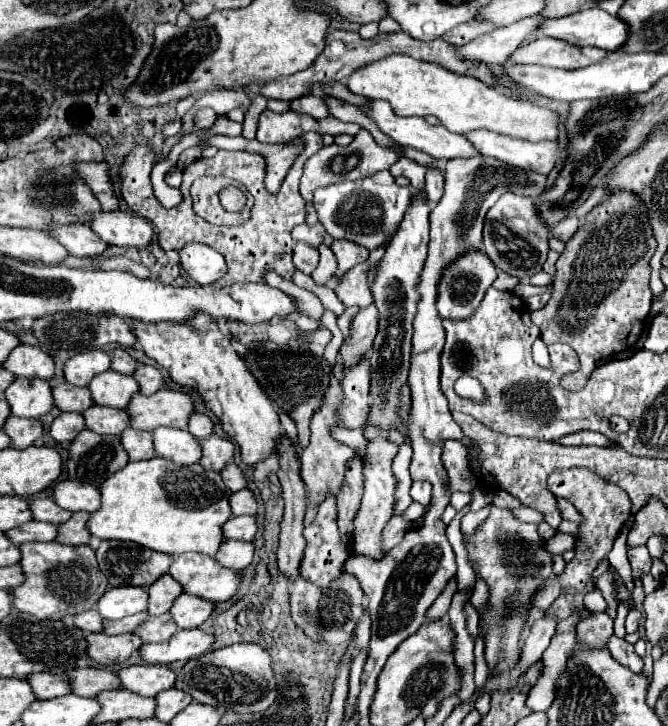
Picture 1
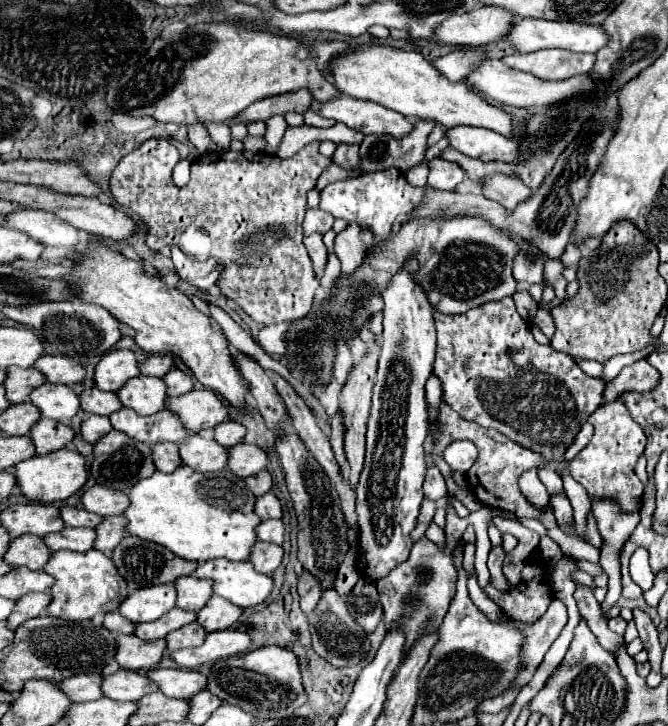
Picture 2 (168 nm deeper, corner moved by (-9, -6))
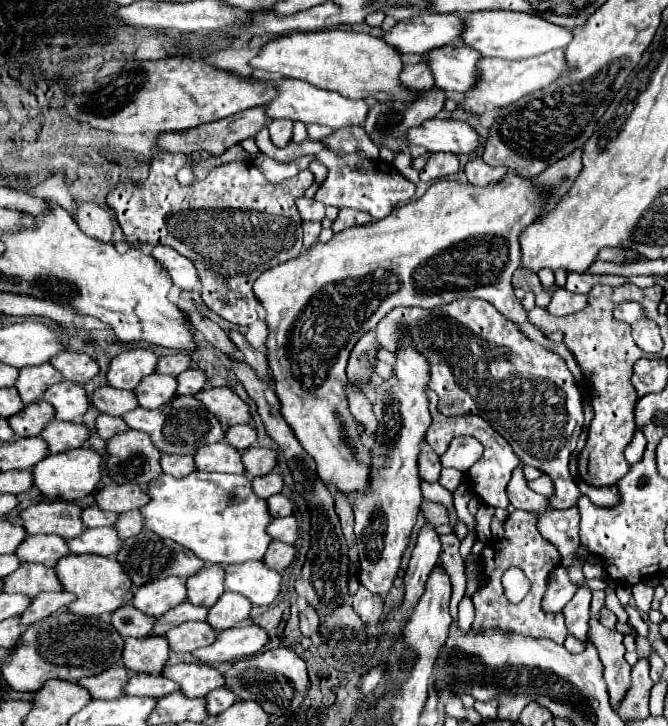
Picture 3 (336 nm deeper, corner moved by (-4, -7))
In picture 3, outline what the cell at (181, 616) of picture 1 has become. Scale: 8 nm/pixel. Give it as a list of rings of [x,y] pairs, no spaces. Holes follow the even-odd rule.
[[[226,591],[218,599],[218,603],[214,607],[210,607],[208,623],[212,627],[216,627],[218,631],[224,631],[224,629],[236,627],[238,623],[248,619],[250,609],[252,609],[252,603],[244,595],[238,595],[234,591]]]

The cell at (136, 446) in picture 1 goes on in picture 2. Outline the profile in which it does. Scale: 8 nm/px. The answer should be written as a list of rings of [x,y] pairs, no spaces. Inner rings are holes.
[[[159,442],[153,446],[153,462],[161,472],[173,472],[181,462],[177,454],[177,446],[173,442]]]

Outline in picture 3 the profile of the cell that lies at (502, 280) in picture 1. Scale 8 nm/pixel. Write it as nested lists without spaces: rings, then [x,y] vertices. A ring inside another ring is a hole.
[[[558,289],[552,295],[552,301],[548,303],[546,309],[548,309],[550,315],[562,317],[584,309],[586,303],[588,303],[588,295],[574,295],[574,293],[566,291],[566,289]]]

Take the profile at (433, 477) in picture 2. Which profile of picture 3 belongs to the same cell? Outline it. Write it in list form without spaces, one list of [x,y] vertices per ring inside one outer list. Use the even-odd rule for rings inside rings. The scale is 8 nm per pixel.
[[[422,443],[422,451],[418,455],[418,471],[420,471],[420,477],[430,483],[438,481],[440,471],[442,471],[438,455],[434,455],[434,451],[426,443]]]

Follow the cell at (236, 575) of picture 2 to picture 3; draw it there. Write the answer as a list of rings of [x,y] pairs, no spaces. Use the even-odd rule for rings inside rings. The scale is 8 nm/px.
[[[246,561],[242,565],[230,567],[226,571],[226,589],[236,591],[244,597],[248,597],[254,605],[270,605],[280,595],[282,589],[282,573],[266,567],[264,561]]]

